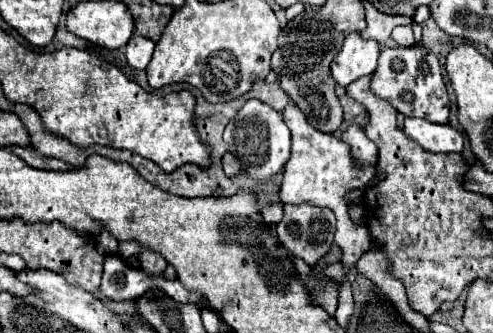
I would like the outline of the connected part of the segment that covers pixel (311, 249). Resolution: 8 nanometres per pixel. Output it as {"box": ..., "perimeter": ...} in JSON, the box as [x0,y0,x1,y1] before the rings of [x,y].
{"box":[276,204,336,266],"perimeter":[[[300,204],[300,206],[284,206],[284,218],[276,226],[278,240],[286,250],[290,250],[296,258],[302,258],[306,264],[314,266],[334,244],[334,232],[336,232],[336,218],[332,210],[328,208],[318,208],[310,204]]]}

